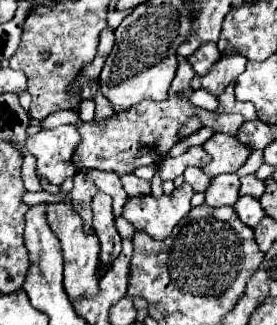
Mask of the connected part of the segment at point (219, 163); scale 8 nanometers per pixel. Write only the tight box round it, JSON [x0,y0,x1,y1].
[204,134,252,178]

